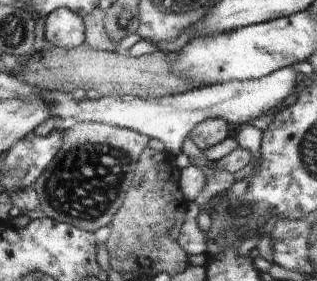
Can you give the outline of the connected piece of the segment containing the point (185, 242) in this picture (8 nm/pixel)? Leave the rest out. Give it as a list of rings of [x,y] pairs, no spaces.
[[[195,202],[188,204],[188,210],[185,216],[185,221],[180,227],[178,237],[179,245],[188,255],[207,254],[206,233],[203,233],[197,224],[197,215],[199,214],[200,206]]]

